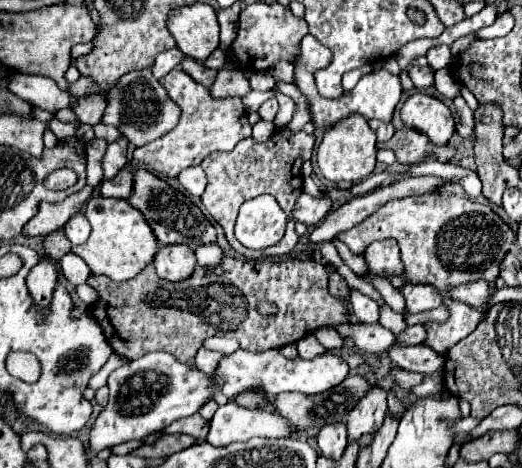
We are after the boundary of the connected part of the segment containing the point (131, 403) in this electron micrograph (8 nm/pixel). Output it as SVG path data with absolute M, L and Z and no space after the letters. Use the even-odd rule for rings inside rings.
M149 352L137 360L125 362L121 368L109 374L107 388L111 394L109 404L95 420L95 426L89 434L93 452L127 440L145 438L179 418L193 416L219 392L215 372L205 374L195 366L181 364L169 352Z

